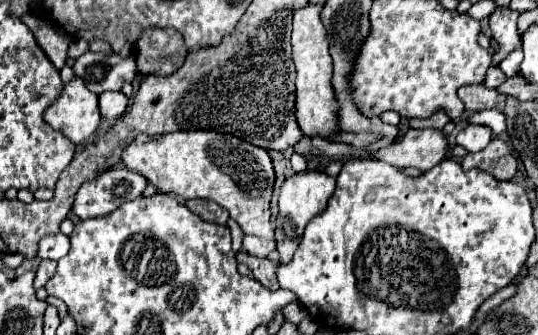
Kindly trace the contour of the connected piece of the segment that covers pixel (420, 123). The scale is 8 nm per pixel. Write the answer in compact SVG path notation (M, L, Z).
M438 111L428 119L410 119L408 125L414 127L414 129L442 129L448 121L450 121L450 117L442 111Z

